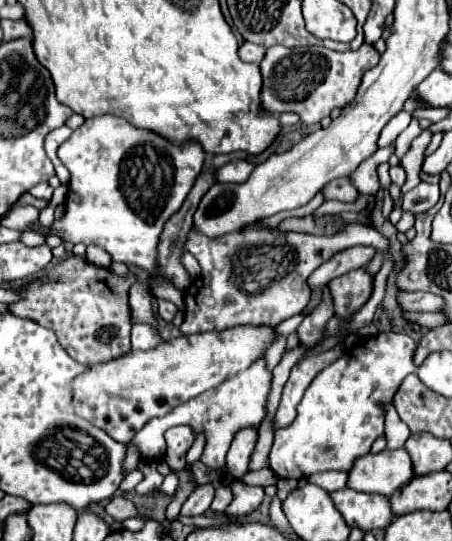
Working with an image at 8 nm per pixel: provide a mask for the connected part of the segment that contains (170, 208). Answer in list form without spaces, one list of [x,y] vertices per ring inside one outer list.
[[[99,115],[85,119],[81,127],[73,131],[73,135],[57,149],[61,163],[69,169],[69,191],[65,201],[65,215],[59,221],[53,221],[49,235],[61,237],[67,245],[97,245],[111,255],[113,263],[133,265],[149,275],[157,269],[155,249],[159,243],[159,235],[167,219],[179,211],[183,199],[191,191],[197,175],[203,169],[205,151],[195,141],[187,141],[181,145],[155,135],[153,131],[143,131],[133,127],[123,117],[115,115]]]

